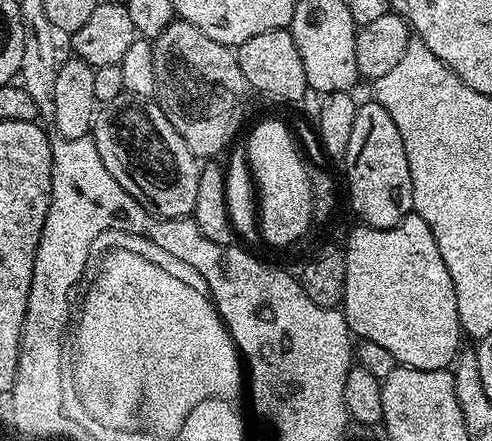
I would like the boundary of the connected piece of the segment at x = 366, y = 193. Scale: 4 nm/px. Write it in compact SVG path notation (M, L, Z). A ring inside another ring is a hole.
M375 100L361 101L356 108L354 116L354 128L350 132L350 148L346 152L346 156L342 159L342 166L348 173L348 198L352 201L352 210L360 217L359 221L365 226L373 226L374 228L394 228L402 221L407 214L413 213L412 209L412 181L410 180L410 164L406 160L406 148L402 148L402 136L398 136L398 127L394 125L394 119L390 117L390 112L386 112L386 108L382 108L382 104L378 104Z

